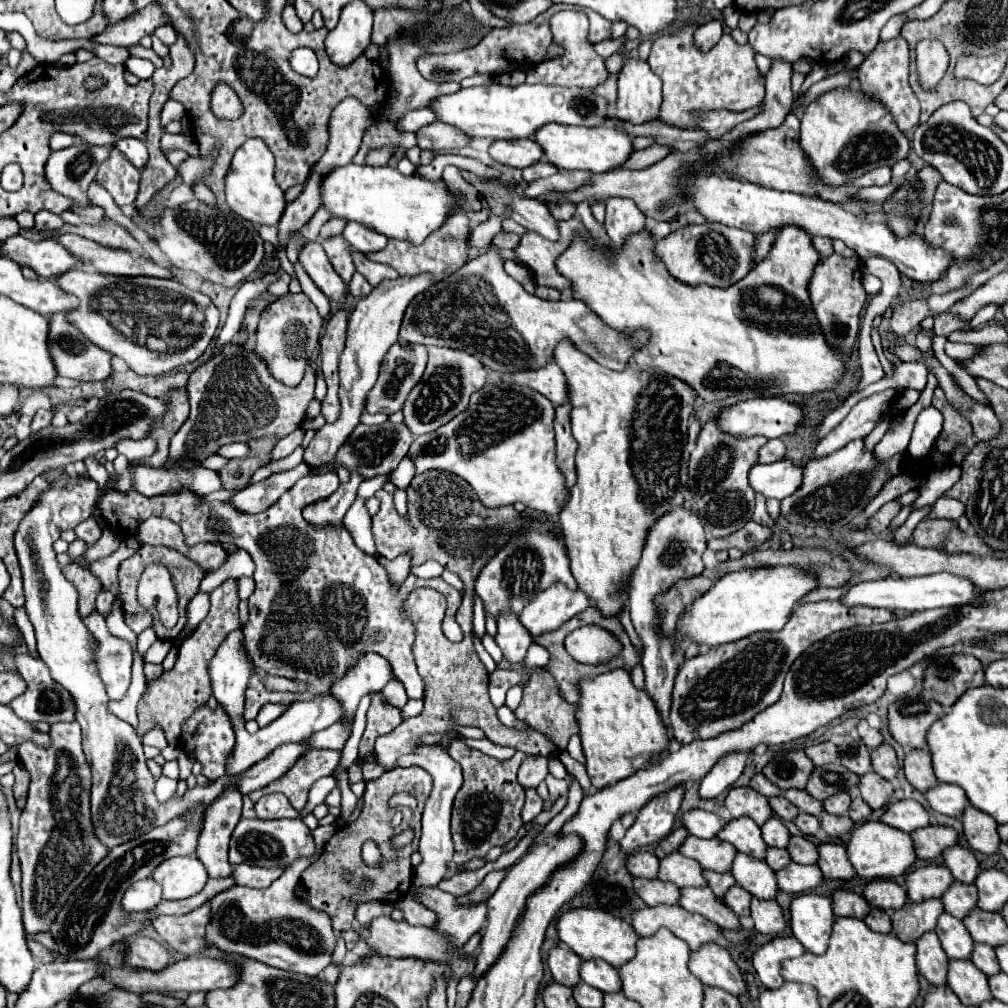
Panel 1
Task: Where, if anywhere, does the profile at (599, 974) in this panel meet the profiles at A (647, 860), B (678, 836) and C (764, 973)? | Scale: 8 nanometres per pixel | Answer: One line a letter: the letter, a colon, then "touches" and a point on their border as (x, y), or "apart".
A: apart
B: apart
C: apart

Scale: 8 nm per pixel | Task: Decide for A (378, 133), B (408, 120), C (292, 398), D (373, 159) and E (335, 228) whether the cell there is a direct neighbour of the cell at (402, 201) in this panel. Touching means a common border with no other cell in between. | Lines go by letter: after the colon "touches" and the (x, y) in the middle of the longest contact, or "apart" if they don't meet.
A: touches (358, 163)
B: apart
C: apart
D: touches (374, 165)
E: touches (339, 218)

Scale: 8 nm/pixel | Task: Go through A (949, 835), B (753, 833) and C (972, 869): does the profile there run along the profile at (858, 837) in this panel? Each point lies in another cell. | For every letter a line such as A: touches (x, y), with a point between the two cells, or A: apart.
A: touches (914, 846)
B: apart
C: apart

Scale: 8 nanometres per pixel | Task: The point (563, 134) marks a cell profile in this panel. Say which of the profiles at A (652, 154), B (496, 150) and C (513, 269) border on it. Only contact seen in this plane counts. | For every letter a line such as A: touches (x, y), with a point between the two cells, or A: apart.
A: touches (625, 159)
B: touches (539, 147)
C: apart

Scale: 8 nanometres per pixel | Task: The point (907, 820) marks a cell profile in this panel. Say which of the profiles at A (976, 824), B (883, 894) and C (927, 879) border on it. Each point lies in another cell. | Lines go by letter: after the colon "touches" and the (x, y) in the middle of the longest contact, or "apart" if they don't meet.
A: apart
B: apart
C: apart

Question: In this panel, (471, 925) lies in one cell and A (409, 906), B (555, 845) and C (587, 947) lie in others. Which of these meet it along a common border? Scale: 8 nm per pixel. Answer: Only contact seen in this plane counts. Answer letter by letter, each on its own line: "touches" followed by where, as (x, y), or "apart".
A: touches (433, 910)
B: touches (486, 916)
C: apart

